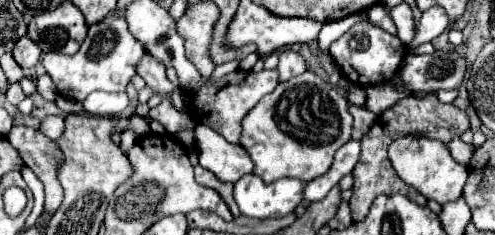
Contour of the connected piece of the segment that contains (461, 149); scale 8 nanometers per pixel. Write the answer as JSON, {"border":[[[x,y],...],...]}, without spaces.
{"border":[[[454,138],[454,140],[450,140],[448,150],[454,156],[454,160],[458,160],[460,164],[468,164],[468,160],[472,158],[472,150],[474,148],[470,144],[464,144],[460,138]]]}

